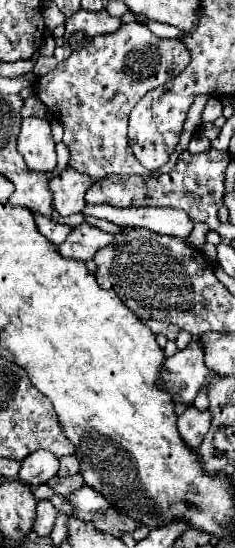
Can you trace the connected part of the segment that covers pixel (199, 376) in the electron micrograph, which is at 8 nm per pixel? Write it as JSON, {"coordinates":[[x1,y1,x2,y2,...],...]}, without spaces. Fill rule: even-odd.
{"coordinates":[[193,340,187,350,179,350,167,358,161,372,161,382,175,402,191,404,197,392,217,376,203,362,203,348,199,340]]}

